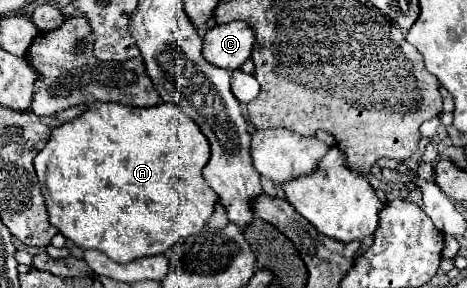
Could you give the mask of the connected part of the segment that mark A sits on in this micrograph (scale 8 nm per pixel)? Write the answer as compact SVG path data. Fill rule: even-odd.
M97 102L81 118L53 128L45 148L35 156L35 172L45 198L49 222L75 246L105 252L115 262L155 256L197 234L213 214L217 194L205 184L201 170L209 160L209 142L199 126L175 104L133 108Z

